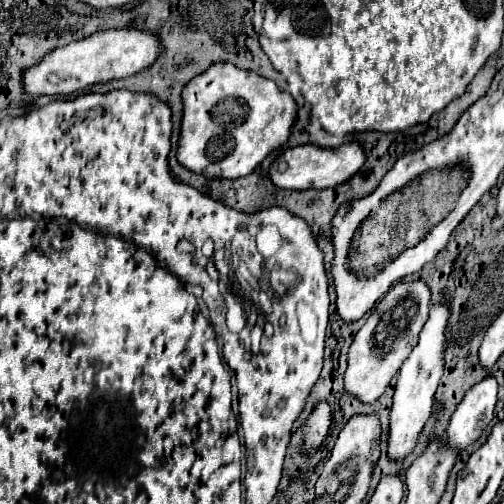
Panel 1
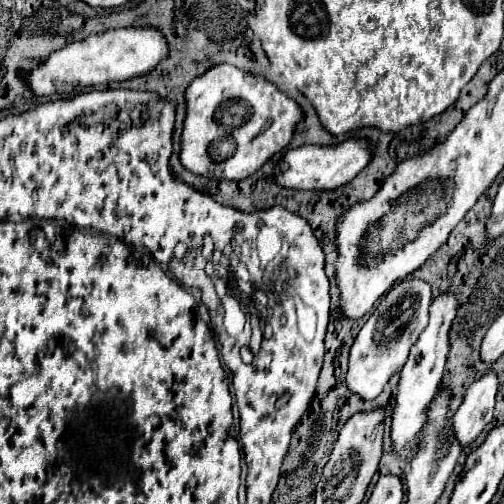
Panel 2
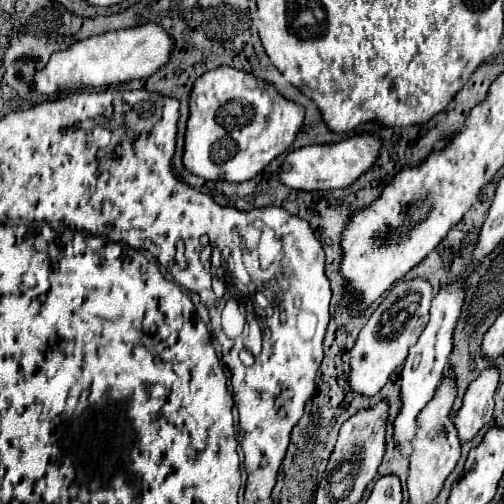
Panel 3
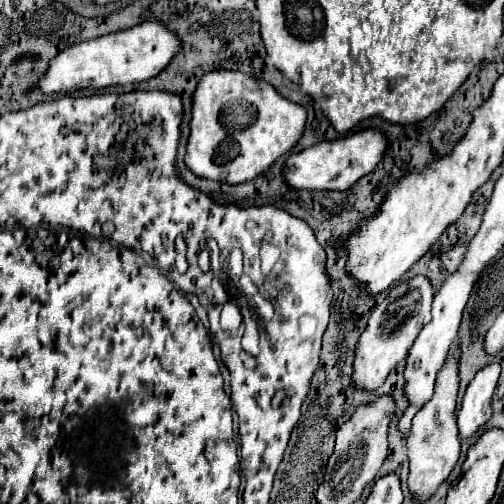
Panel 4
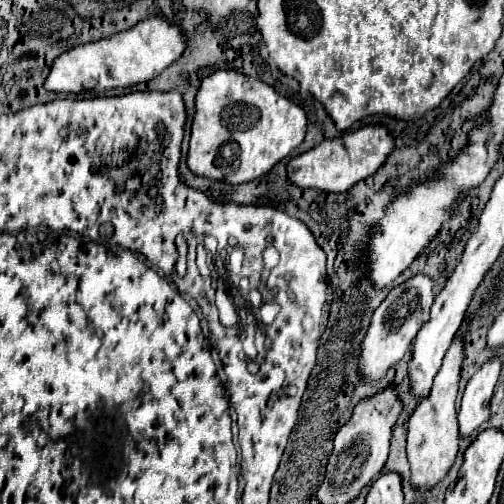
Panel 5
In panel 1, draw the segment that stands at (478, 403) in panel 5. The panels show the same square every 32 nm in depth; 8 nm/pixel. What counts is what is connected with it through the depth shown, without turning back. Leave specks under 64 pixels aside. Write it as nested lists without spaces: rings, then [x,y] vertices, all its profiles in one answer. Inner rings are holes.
[[[486,376],[482,382],[474,384],[464,400],[454,410],[450,424],[446,428],[446,446],[450,446],[456,452],[462,452],[470,444],[474,444],[484,428],[494,418],[494,406],[496,406],[496,392],[498,384],[492,376]]]

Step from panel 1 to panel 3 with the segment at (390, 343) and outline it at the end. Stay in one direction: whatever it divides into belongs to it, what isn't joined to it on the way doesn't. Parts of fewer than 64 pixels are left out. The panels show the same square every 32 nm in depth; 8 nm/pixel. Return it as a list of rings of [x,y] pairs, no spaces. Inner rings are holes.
[[[402,280],[392,286],[392,290],[384,296],[378,308],[368,318],[366,326],[360,330],[354,348],[350,350],[350,374],[348,384],[354,392],[362,396],[376,396],[386,384],[390,374],[400,368],[408,356],[408,348],[416,344],[420,332],[428,324],[428,310],[432,302],[432,286],[422,280]]]

